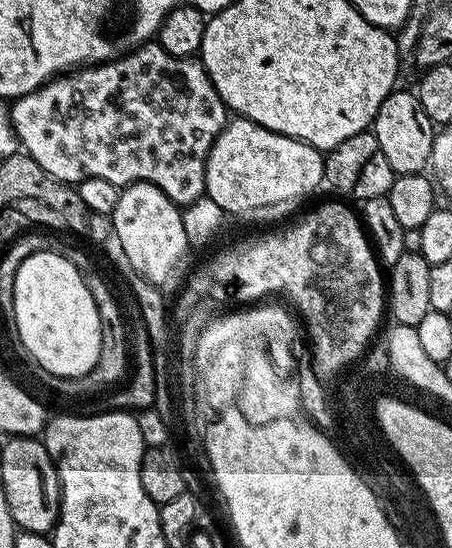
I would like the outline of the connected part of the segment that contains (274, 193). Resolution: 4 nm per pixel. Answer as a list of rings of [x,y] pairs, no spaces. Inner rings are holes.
[[[231,117],[207,154],[205,195],[221,207],[224,216],[236,215],[251,223],[275,223],[282,215],[289,214],[302,199],[309,198],[318,189],[319,183],[321,187],[324,182],[323,160],[324,156],[316,147],[302,143],[299,139],[265,129],[251,119]]]

